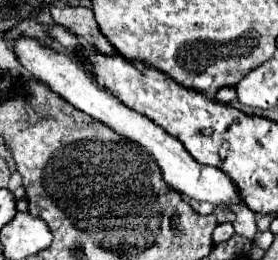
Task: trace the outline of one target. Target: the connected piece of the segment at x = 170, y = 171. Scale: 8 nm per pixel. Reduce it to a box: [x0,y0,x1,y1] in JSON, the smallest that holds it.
[16,37,242,205]

